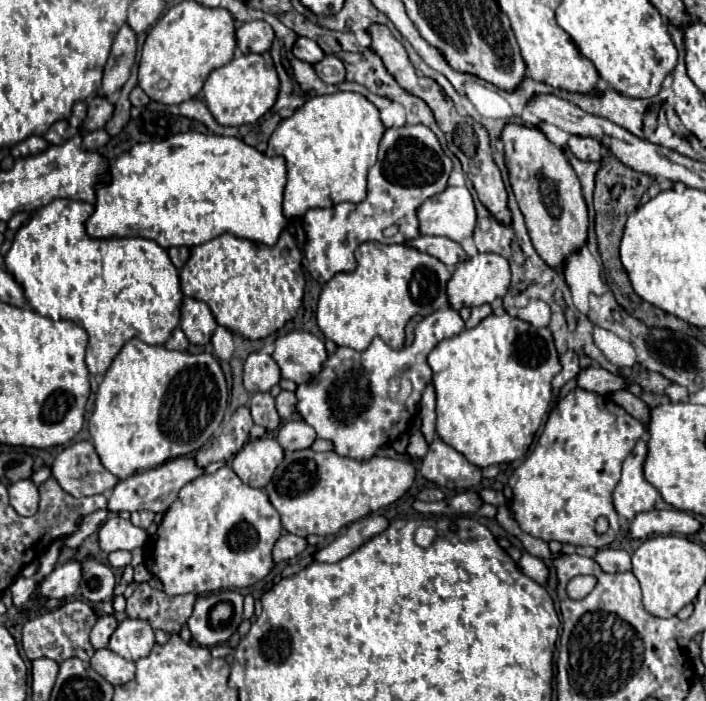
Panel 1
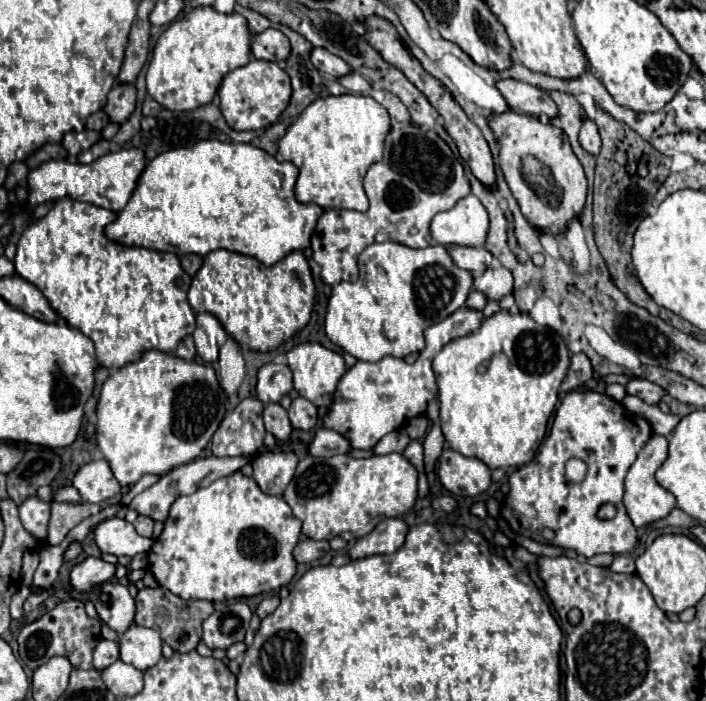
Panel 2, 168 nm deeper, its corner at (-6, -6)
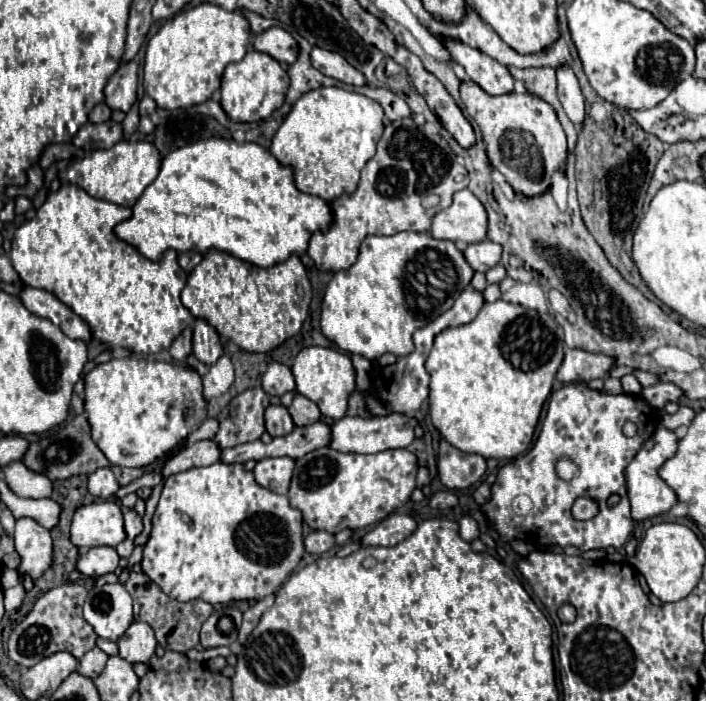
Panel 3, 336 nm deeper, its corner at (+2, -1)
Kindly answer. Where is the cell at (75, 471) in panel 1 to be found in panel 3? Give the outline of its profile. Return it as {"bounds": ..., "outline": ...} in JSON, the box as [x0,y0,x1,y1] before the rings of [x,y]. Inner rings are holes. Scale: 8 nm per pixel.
{"bounds":[88,469,120,499],"outline":[[[98,469],[98,471],[88,475],[88,491],[94,497],[112,499],[118,489],[120,489],[120,485],[118,485],[118,481],[110,469]]]}

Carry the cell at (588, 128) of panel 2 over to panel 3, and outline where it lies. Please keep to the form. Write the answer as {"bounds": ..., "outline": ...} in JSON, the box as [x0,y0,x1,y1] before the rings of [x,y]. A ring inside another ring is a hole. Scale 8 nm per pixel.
{"bounds":[556,65,584,129],"outline":[[[562,65],[556,69],[556,87],[558,87],[558,99],[566,115],[580,129],[584,121],[584,97],[580,93],[578,79],[570,65]]]}

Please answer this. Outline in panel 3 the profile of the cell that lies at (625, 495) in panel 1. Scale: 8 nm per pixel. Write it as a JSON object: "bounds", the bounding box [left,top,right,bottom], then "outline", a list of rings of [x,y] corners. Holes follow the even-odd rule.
{"bounds":[626,425,678,521],"outline":[[[658,425],[656,433],[644,443],[644,447],[638,451],[638,455],[632,459],[632,463],[626,467],[626,481],[628,481],[628,497],[630,497],[630,507],[632,507],[632,517],[636,521],[650,519],[654,515],[670,511],[676,503],[678,497],[674,489],[670,489],[658,475],[658,469],[662,463],[670,457],[674,457],[674,451],[678,449],[678,437],[668,431],[664,425]]]}

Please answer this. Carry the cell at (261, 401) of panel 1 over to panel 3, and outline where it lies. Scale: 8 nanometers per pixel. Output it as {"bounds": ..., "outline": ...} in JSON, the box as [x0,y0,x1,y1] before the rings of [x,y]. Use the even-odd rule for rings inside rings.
{"bounds":[266,405,294,437],"outline":[[[270,405],[266,409],[266,431],[272,435],[272,437],[282,437],[282,435],[288,435],[292,429],[294,429],[294,421],[288,413],[286,407],[282,405]]]}

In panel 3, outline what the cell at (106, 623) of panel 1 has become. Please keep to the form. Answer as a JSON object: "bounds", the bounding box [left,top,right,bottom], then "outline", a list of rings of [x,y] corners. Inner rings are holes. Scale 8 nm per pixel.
{"bounds":[78,647,108,679],"outline":[[[94,647],[94,649],[90,649],[90,651],[80,659],[78,673],[80,673],[80,675],[86,675],[88,679],[96,679],[96,677],[104,671],[106,661],[108,661],[108,655],[106,655],[102,649]]]}

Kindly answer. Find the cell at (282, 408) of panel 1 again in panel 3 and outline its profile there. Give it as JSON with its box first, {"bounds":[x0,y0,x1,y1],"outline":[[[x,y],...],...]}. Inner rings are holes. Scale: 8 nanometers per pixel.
{"bounds":[288,393,322,425],"outline":[[[296,393],[296,397],[294,397],[292,405],[288,407],[288,411],[290,411],[292,419],[294,419],[294,425],[312,425],[322,417],[318,405],[314,401],[306,399],[300,393]]]}

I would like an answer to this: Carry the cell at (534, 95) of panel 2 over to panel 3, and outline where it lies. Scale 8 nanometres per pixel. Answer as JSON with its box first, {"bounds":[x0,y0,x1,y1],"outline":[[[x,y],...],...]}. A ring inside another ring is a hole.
{"bounds":[438,35,514,95],"outline":[[[438,35],[438,39],[446,47],[446,51],[450,51],[450,57],[454,59],[454,63],[464,67],[466,75],[474,83],[478,83],[486,93],[504,95],[504,93],[514,91],[512,75],[508,73],[506,65],[498,63],[496,59],[488,57],[486,53],[482,53],[466,43],[458,43],[458,39],[442,37],[442,35]]]}

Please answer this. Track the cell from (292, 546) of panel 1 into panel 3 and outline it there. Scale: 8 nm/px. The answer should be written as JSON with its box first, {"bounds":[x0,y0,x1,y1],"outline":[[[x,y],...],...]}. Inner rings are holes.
{"bounds":[304,531,336,555],"outline":[[[314,531],[304,539],[304,545],[306,545],[308,553],[322,555],[322,553],[330,551],[336,545],[336,541],[334,541],[334,535],[328,531]]]}

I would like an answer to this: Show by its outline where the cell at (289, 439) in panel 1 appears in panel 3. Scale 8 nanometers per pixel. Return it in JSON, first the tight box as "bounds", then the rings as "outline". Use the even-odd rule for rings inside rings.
{"bounds":[332,413,416,453],"outline":[[[388,413],[384,417],[344,417],[332,425],[332,449],[346,453],[380,453],[386,449],[402,449],[414,441],[416,417],[402,413]]]}

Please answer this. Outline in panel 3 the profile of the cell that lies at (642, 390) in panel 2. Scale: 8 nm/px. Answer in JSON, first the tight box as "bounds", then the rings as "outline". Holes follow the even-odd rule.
{"bounds":[640,383,684,409],"outline":[[[656,383],[656,385],[652,385],[652,387],[644,387],[640,395],[642,395],[652,407],[662,409],[664,403],[668,403],[668,401],[678,401],[678,399],[684,395],[684,391],[682,391],[678,385],[674,385],[674,383]]]}

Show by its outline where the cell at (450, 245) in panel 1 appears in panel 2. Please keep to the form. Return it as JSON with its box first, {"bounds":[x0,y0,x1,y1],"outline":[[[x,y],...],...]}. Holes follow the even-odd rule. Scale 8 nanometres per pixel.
{"bounds":[446,246,492,274],"outline":[[[448,246],[446,250],[448,250],[450,258],[454,260],[454,264],[456,264],[458,268],[464,268],[464,270],[468,270],[468,272],[472,272],[472,274],[478,274],[478,272],[482,274],[482,272],[488,268],[490,260],[492,260],[492,256],[490,256],[484,248]]]}

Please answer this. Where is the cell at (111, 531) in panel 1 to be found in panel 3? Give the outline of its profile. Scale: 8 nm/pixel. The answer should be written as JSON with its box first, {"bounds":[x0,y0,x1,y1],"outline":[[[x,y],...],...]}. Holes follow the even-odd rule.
{"bounds":[70,501,126,549],"outline":[[[116,501],[88,503],[80,505],[74,511],[70,525],[70,541],[76,547],[86,547],[86,549],[98,545],[116,547],[124,539],[126,533],[122,525],[120,503]]]}

